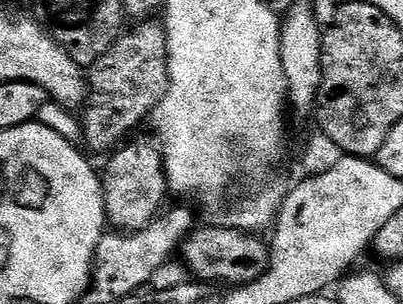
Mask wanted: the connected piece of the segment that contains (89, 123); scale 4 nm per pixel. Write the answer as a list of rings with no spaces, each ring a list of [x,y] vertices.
[[[146,18],[135,23],[138,25],[131,32],[123,31],[89,69],[88,107],[81,113],[80,123],[82,140],[94,152],[110,154],[125,145],[131,139],[130,131],[153,117],[156,106],[170,89],[166,29],[156,21]]]

